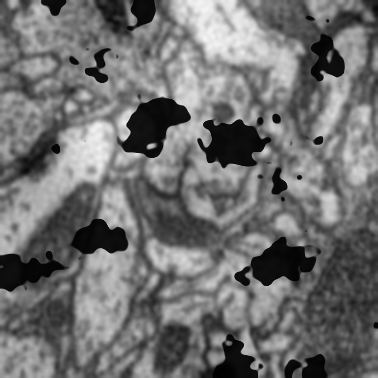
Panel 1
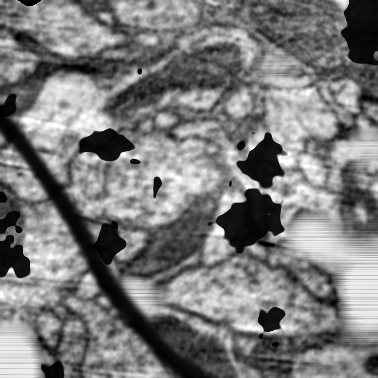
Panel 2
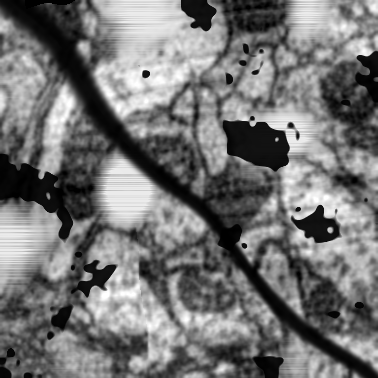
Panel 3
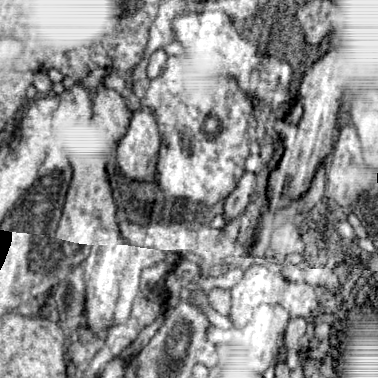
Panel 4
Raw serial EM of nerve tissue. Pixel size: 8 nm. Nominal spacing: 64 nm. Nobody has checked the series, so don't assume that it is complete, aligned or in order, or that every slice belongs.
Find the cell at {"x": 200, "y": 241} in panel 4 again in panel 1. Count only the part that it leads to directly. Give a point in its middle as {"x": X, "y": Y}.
{"x": 185, "y": 262}

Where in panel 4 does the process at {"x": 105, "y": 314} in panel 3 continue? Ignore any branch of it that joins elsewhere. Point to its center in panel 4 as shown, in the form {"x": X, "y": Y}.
{"x": 260, "y": 285}

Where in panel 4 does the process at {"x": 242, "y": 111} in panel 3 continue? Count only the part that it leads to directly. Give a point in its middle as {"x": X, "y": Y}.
{"x": 112, "y": 114}

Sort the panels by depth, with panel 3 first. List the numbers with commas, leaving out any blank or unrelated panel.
3, 2, 1, 4

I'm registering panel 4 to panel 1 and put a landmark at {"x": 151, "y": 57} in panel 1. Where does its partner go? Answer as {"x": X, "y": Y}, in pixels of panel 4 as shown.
{"x": 140, "y": 74}

